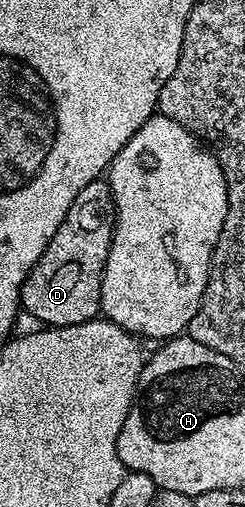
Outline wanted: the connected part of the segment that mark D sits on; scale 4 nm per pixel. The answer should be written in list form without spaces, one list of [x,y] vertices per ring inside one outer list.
[[[102,179],[88,183],[88,187],[72,199],[64,223],[60,223],[56,235],[52,235],[52,243],[48,243],[44,255],[40,255],[26,276],[22,284],[21,308],[36,315],[46,327],[95,320],[102,308],[100,287],[113,234],[114,196],[110,186]]]

